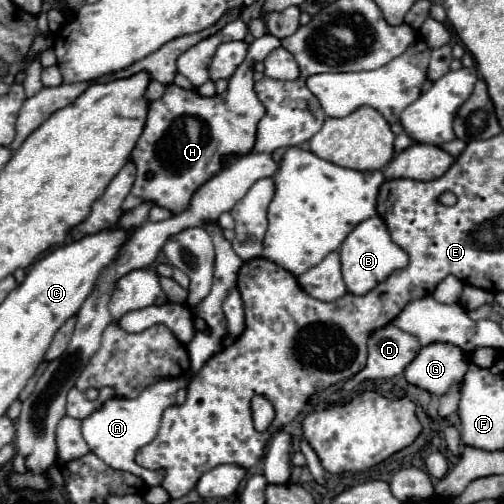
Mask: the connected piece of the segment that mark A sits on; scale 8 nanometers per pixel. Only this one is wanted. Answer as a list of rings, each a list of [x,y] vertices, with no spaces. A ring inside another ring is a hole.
[[[185,377],[161,379],[157,383],[151,383],[137,399],[113,397],[109,401],[105,401],[101,409],[97,409],[87,419],[83,419],[83,439],[87,441],[89,449],[99,459],[103,459],[109,467],[121,469],[121,471],[129,471],[133,475],[139,475],[149,487],[161,485],[161,481],[165,477],[165,471],[149,471],[149,469],[143,469],[141,465],[135,463],[135,455],[137,455],[137,451],[143,445],[147,445],[147,443],[153,441],[153,437],[157,435],[157,429],[159,429],[163,411],[167,407],[175,405],[175,393],[181,387],[187,387]]]

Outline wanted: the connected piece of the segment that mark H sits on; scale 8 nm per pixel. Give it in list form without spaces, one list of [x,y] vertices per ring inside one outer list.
[[[269,33],[255,39],[223,93],[201,97],[197,91],[181,89],[171,83],[161,99],[149,103],[145,129],[131,153],[131,161],[137,165],[137,177],[123,201],[123,211],[151,201],[175,215],[183,213],[191,207],[195,191],[227,169],[227,165],[223,165],[225,157],[245,157],[251,153],[255,147],[255,129],[265,113],[263,103],[253,89],[253,65],[265,61],[277,47],[281,47],[281,41]]]

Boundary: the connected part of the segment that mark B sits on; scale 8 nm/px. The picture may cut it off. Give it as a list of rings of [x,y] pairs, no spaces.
[[[379,215],[361,221],[343,241],[339,255],[341,255],[341,273],[343,273],[347,291],[351,291],[355,295],[365,295],[379,281],[387,279],[391,275],[391,271],[407,265],[407,253],[391,241],[387,225]]]

